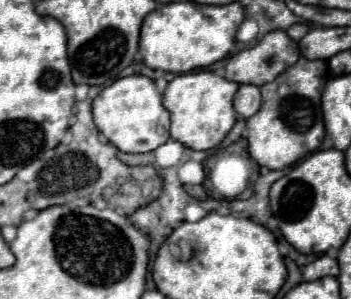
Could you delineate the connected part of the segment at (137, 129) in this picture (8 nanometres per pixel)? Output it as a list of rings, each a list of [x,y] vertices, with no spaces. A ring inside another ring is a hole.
[[[142,74],[118,78],[94,98],[92,106],[94,124],[122,152],[150,152],[170,138],[170,114],[162,104],[162,94],[154,80]]]

